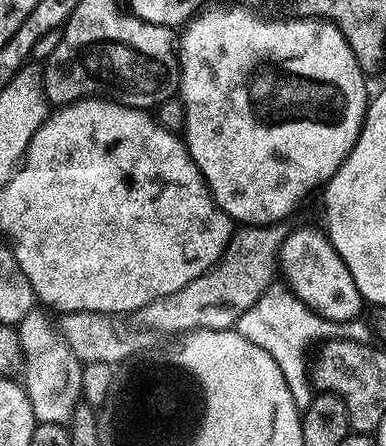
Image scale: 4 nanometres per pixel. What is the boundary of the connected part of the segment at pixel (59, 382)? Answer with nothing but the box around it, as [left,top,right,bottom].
[16,309,83,424]

